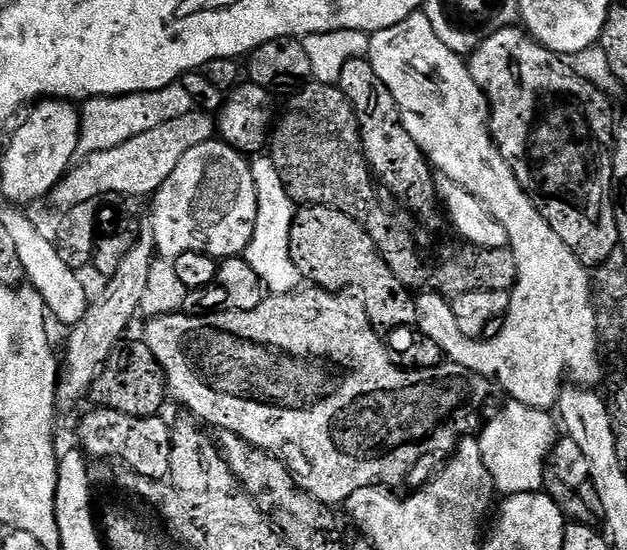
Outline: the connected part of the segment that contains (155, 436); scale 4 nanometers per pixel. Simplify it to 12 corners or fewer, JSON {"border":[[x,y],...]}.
{"border":[[102,405],[78,427],[91,456],[165,480],[172,430],[162,417]]}

